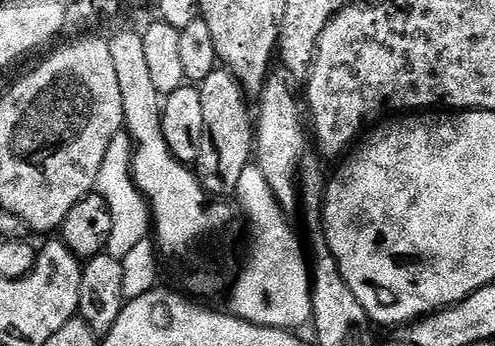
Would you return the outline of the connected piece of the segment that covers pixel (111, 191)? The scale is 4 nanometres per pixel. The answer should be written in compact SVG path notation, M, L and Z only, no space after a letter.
M122 130L111 138L111 146L107 146L107 154L103 158L103 166L99 166L99 178L95 189L96 195L107 202L111 210L111 238L107 252L111 258L121 261L127 258L128 252L139 242L150 239L151 213L145 195L137 189L137 183L133 180L133 141L128 132Z

